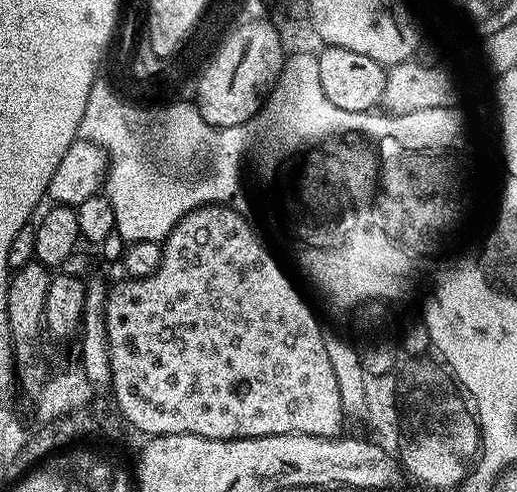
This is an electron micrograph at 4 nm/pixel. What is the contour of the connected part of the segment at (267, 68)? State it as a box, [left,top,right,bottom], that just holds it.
[199,22,285,125]

